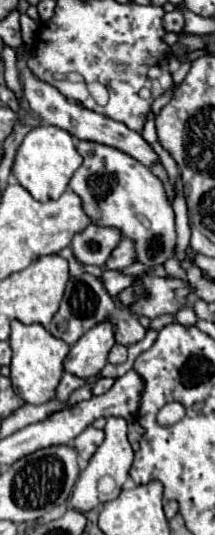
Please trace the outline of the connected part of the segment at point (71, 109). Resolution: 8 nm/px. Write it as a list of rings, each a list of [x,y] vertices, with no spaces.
[[[29,67],[23,69],[23,95],[25,95],[25,101],[29,103],[29,107],[31,107],[45,123],[69,131],[75,139],[87,139],[87,141],[97,141],[97,143],[103,143],[103,145],[117,147],[117,149],[121,149],[123,153],[135,157],[137,161],[141,161],[141,163],[147,165],[147,167],[159,163],[159,155],[157,155],[157,153],[153,151],[153,147],[141,137],[141,133],[131,131],[127,125],[117,123],[117,121],[111,119],[111,117],[105,117],[105,115],[95,113],[95,111],[91,111],[91,109],[85,109],[85,107],[79,105],[79,103],[67,101],[59,91],[55,91],[55,87],[51,87],[49,83],[43,83],[41,79],[37,79]]]

